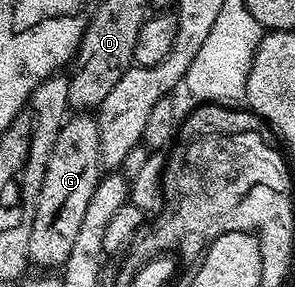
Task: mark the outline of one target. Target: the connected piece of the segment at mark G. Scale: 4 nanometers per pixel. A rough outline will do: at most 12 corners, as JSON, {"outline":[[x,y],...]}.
{"outline":[[68,118],[51,150],[27,257],[67,262],[100,181],[99,124]]}

